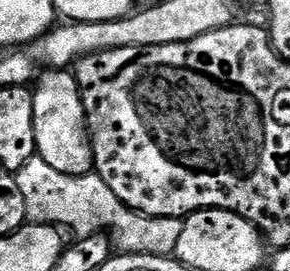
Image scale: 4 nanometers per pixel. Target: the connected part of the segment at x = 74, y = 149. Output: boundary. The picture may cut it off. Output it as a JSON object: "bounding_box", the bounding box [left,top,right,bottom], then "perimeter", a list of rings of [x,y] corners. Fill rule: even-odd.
{"bounding_box":[33,91,94,176],"perimeter":[[[33,91],[37,155],[59,173],[83,176],[94,170],[93,141],[85,124],[85,107],[80,94],[70,91]]]}

